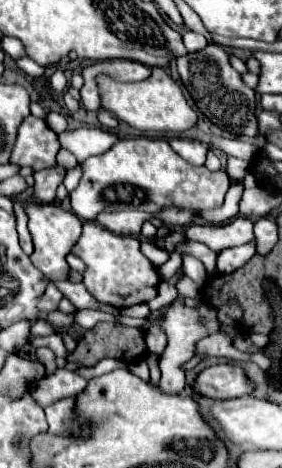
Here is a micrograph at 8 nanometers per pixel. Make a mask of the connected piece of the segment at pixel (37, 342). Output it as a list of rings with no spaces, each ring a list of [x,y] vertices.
[[[52,333],[50,335],[44,337],[36,337],[34,341],[32,341],[32,345],[34,347],[50,347],[54,353],[56,353],[56,357],[64,357],[66,358],[66,349],[62,349],[62,337],[60,337],[57,333]]]

